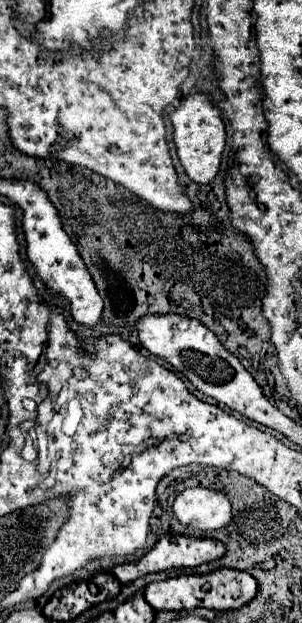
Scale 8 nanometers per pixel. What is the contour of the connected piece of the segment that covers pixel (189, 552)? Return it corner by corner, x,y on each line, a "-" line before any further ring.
167,534
167,536
163,536
139,562
131,562
131,564
117,566
117,568
113,568
113,574
117,576
117,580
119,580
121,584
129,586
131,582
135,582
137,578
141,578
141,576
145,576
145,574
161,572
161,570
169,570
169,568
195,568
195,566
201,566
201,564
205,564
205,562
213,562
213,560
223,558
225,552
227,552
225,544
223,544
223,542
217,542
217,540
209,540
209,538
197,540
197,538

